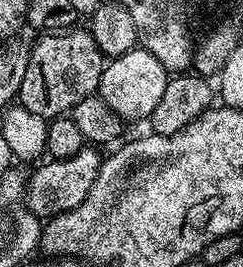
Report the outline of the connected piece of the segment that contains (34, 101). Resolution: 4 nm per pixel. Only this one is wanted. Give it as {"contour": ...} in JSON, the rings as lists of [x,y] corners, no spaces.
{"contour":[[[72,27],[61,33],[44,33],[36,45],[30,46],[29,67],[25,67],[25,79],[21,79],[17,101],[33,111],[33,115],[48,119],[62,117],[74,110],[81,99],[92,96],[98,90],[105,58],[97,43],[93,43],[90,28],[79,28]]]}

